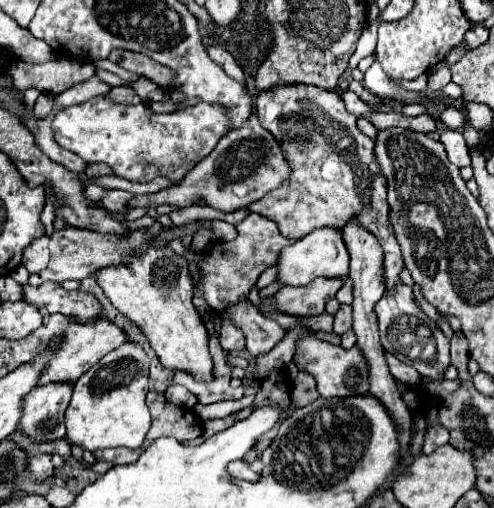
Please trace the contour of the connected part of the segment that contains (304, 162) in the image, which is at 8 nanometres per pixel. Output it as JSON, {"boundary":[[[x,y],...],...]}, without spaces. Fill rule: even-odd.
{"boundary":[[[275,86],[275,90],[257,94],[255,108],[261,126],[283,146],[293,174],[279,188],[253,202],[251,212],[277,222],[281,234],[289,240],[299,240],[321,226],[343,228],[345,222],[355,216],[381,242],[385,254],[385,288],[391,290],[399,286],[403,256],[389,224],[385,178],[379,174],[373,156],[373,140],[357,130],[355,116],[345,110],[339,94],[319,90],[317,86]]]}

